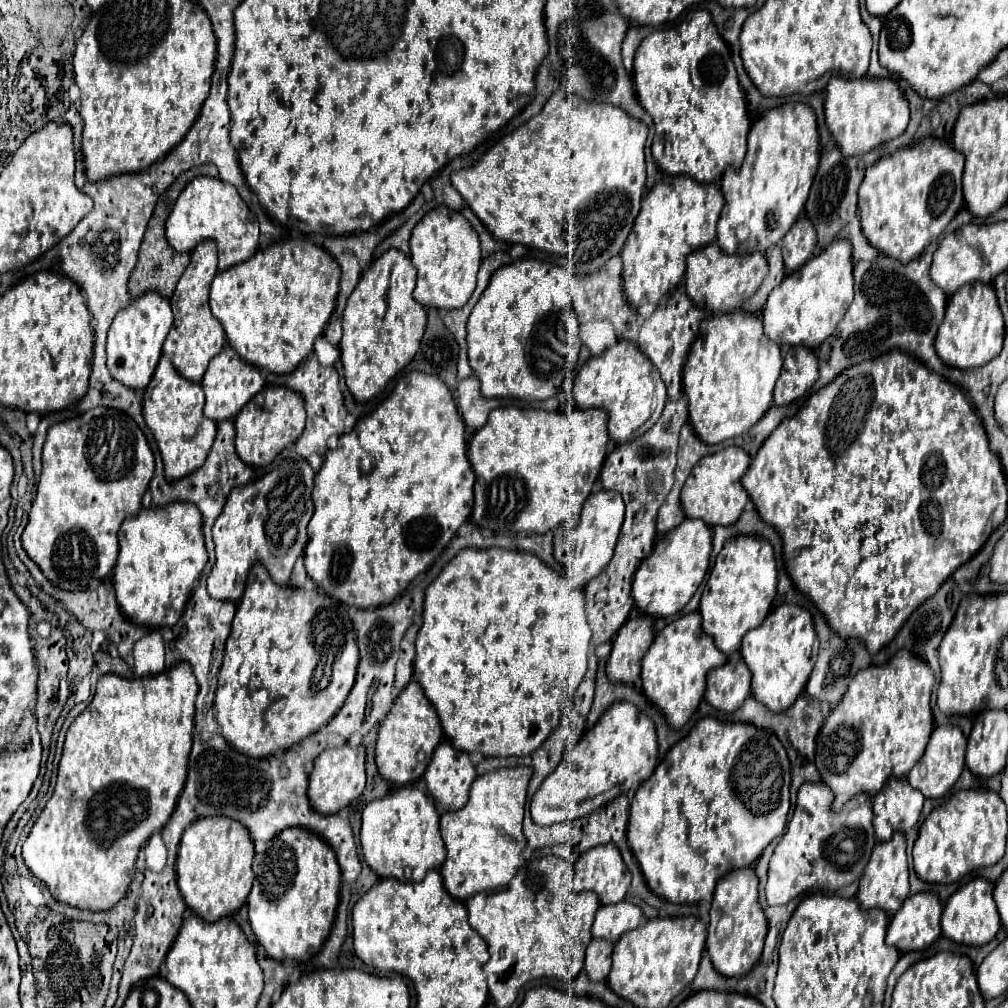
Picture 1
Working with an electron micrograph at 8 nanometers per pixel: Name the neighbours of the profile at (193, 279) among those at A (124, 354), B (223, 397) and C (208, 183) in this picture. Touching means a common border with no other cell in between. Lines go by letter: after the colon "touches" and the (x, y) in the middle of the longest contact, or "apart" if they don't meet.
A: touches (171, 326)
B: touches (210, 361)
C: touches (216, 249)

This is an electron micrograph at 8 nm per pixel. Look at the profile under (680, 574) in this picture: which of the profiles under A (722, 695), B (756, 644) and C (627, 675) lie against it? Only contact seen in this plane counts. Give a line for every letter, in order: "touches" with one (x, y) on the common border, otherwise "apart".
A: apart
B: apart
C: touches (645, 614)

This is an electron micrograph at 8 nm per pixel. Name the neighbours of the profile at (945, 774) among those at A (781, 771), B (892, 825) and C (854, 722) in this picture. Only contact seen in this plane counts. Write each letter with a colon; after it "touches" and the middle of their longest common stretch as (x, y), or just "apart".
A: apart
B: touches (915, 788)
C: touches (923, 752)

